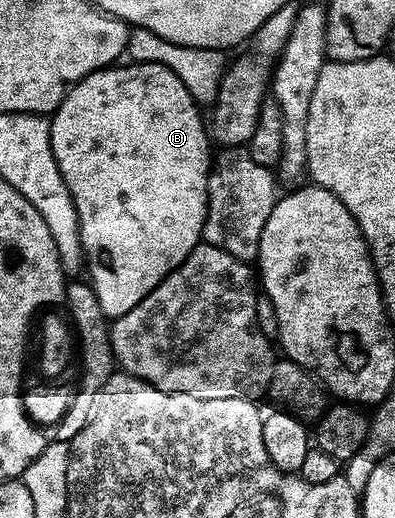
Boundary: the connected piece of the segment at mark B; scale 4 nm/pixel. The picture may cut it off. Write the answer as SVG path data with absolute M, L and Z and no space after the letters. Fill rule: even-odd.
M127 62L127 67L123 65L111 65L101 67L99 71L94 71L88 77L84 77L80 82L75 83L62 99L57 111L53 112L50 119L50 140L52 141L52 153L56 157L56 165L60 169L60 177L64 177L64 185L68 185L68 193L72 197L72 201L76 205L76 213L78 214L78 224L80 225L80 237L82 238L82 254L84 256L84 267L90 276L88 282L96 293L96 301L100 301L100 309L104 309L107 320L113 321L124 317L124 313L128 313L132 309L136 309L136 305L140 305L140 301L144 301L144 297L148 297L148 293L152 293L152 289L156 289L156 285L160 285L160 281L164 281L172 272L177 271L184 260L192 253L192 249L198 246L203 238L202 230L206 224L206 210L208 209L208 181L210 180L210 169L212 166L212 151L210 155L210 147L212 148L212 140L208 134L207 124L204 122L204 115L201 115L200 104L194 100L192 93L188 93L188 89L184 89L184 81L180 81L180 77L176 77L176 73L172 73L172 69L168 69L159 63L135 63Z

